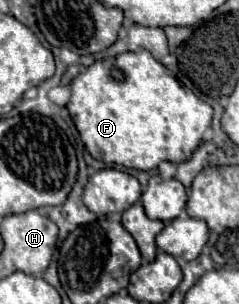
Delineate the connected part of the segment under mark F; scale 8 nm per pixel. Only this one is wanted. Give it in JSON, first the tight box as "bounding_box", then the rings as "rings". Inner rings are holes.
{"bounding_box":[66,49,212,171],"rings":[[[144,49],[98,59],[80,71],[70,83],[70,101],[66,103],[66,109],[70,111],[86,151],[94,159],[140,171],[150,171],[158,167],[160,161],[182,163],[190,159],[212,121],[212,107],[200,101],[190,89],[184,89],[176,77]]]}

